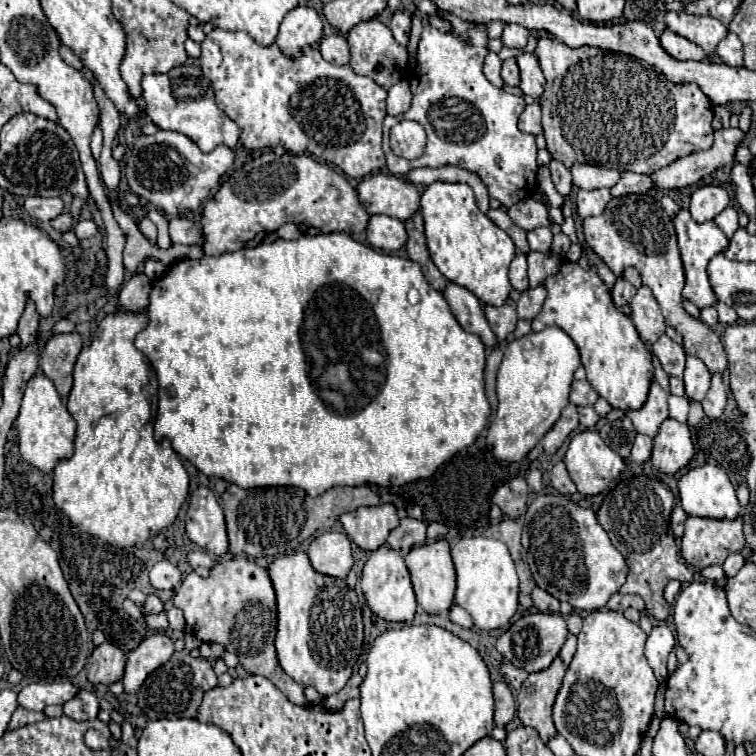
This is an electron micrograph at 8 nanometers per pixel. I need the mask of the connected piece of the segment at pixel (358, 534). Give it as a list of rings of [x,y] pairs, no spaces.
[[[394,504],[362,506],[354,512],[344,512],[340,518],[344,532],[364,550],[376,550],[386,542],[392,528],[398,526]]]

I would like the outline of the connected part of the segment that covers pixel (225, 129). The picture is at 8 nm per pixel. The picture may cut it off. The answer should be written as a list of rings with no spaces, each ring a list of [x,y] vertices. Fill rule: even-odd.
[[[178,66],[166,74],[150,74],[142,80],[144,110],[160,130],[174,130],[188,136],[202,152],[212,152],[218,144],[236,146],[240,128],[214,102],[210,80],[198,66]],[[226,116],[226,118],[224,118]]]

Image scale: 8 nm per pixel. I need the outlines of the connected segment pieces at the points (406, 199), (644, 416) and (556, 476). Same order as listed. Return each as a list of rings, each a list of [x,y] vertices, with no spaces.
[[[370,174],[358,186],[358,200],[370,216],[386,214],[408,220],[420,206],[420,194],[414,184],[388,174]]]
[[[650,382],[650,392],[640,410],[628,410],[626,416],[632,420],[636,432],[654,436],[660,424],[668,418],[668,392],[656,382]]]
[[[556,462],[556,464],[554,464],[554,468],[552,468],[552,472],[550,472],[550,482],[552,482],[552,486],[554,486],[560,494],[570,494],[570,496],[576,494],[576,486],[574,486],[574,482],[570,480],[570,474],[568,474],[564,462]]]

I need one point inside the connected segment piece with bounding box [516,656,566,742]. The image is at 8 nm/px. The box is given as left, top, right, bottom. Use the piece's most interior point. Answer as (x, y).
(535, 698)

